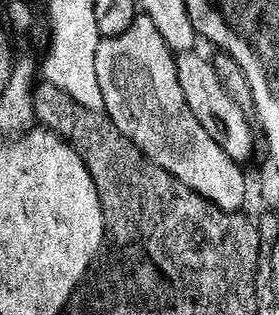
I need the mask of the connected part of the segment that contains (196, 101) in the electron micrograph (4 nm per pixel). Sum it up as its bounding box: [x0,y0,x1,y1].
[175,52,255,164]

